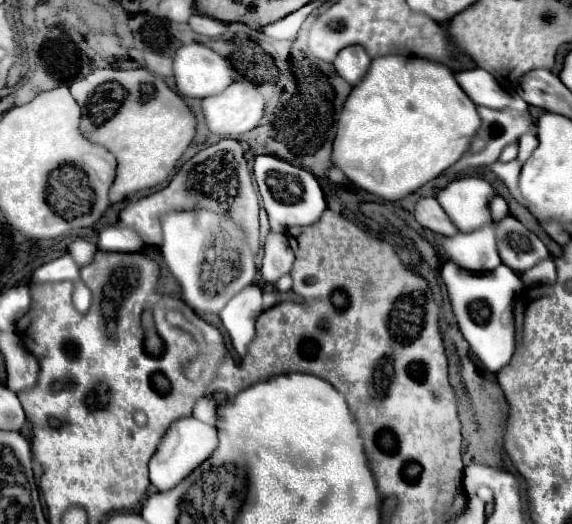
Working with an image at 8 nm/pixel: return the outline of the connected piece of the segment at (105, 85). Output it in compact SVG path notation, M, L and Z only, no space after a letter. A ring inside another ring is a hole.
M145 68L93 70L89 76L75 80L69 86L69 90L71 90L71 96L75 98L75 102L81 106L81 124L79 124L81 134L89 142L105 146L117 160L117 174L115 174L115 180L109 190L111 204L121 202L139 190L153 188L153 186L165 182L167 176L173 172L177 160L181 158L181 154L185 152L185 148L189 146L189 142L195 136L197 122L195 122L193 112L185 106L183 98L177 96L159 76L151 74Z

